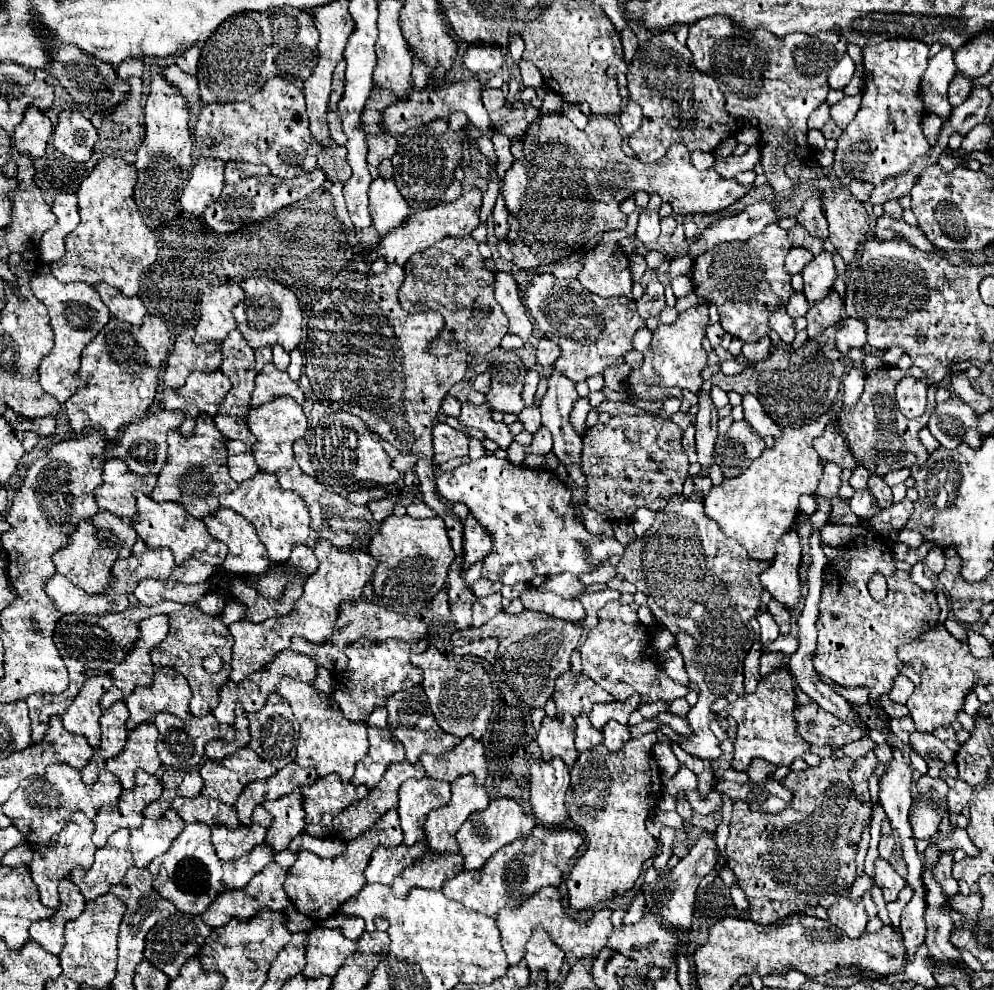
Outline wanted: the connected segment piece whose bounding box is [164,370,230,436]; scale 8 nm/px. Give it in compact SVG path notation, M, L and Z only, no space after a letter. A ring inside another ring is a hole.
M192 372L178 390L164 390L164 410L180 410L186 420L178 428L182 436L192 436L194 422L200 414L216 416L222 400L230 390L230 380L220 372Z

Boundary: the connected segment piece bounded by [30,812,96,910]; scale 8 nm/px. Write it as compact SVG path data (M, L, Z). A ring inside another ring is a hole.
M72 812L70 816L72 816L72 822L68 822L66 828L60 832L58 844L54 844L54 846L32 846L32 850L34 850L34 860L30 864L32 878L38 884L42 904L48 906L48 908L54 908L54 910L60 904L60 900L58 900L58 882L68 878L68 874L76 866L90 868L94 864L94 852L96 852L96 846L92 844L94 824L84 812Z

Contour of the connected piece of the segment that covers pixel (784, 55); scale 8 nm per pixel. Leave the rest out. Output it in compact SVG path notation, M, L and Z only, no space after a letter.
M708 16L698 20L698 24L690 24L690 34L686 40L686 46L690 48L694 56L694 64L700 72L712 74L718 82L718 88L726 96L726 112L738 122L738 120L758 120L760 128L760 150L762 150L762 168L768 178L768 182L774 186L778 196L790 196L794 192L794 182L786 176L786 154L798 152L802 156L810 156L812 150L808 146L808 126L806 120L814 108L818 108L826 96L828 96L828 70L846 54L848 42L834 34L834 32L822 32L816 36L810 34L790 34L790 36L774 36L772 32L766 32L764 28L758 28L758 32L746 32L746 28L734 28L726 16Z

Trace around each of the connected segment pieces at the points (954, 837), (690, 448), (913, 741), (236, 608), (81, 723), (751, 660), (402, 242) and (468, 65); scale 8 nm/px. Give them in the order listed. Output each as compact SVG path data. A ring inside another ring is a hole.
M954 828L954 832L950 836L946 834L936 834L936 844L940 846L940 850L948 852L948 850L956 850L956 848L962 848L968 856L978 856L978 850L974 848L968 832L964 828Z
M690 426L690 428L686 428L686 432L684 432L684 436L682 436L682 446L684 446L684 452L688 454L690 464L698 462L698 460L696 460L696 452L694 452L694 432L696 432L696 430Z
M914 731L910 736L910 746L926 760L928 772L926 776L938 778L940 770L954 760L954 752L931 733Z
M230 600L228 602L228 606L226 606L226 610L222 611L220 618L222 622L229 626L230 624L242 620L242 616L244 616L244 604L240 604L238 600Z
M92 676L86 680L86 684L80 688L78 696L62 716L62 724L72 732L80 734L88 740L88 744L96 750L100 744L100 698L108 692L112 686L110 676Z
M756 648L754 652L748 652L746 660L744 660L744 686L746 686L746 692L756 692L756 686L758 686L758 680L760 680L760 674L758 674L758 660L760 660L760 654Z
M478 188L466 190L460 194L458 200L448 202L448 204L438 204L430 210L424 212L416 212L410 216L410 220L406 220L406 224L402 224L402 228L396 228L394 232L390 232L390 236L382 238L376 246L370 246L366 250L366 262L374 262L378 258L384 258L388 264L398 264L404 266L410 256L414 252L426 250L428 246L436 244L438 240L452 236L452 238L460 238L460 236L468 236L472 234L472 230L478 226L478 218L480 218L480 202L482 202L482 194Z
M476 44L468 46L462 58L466 70L482 74L482 72L496 72L502 66L502 52L490 44Z

